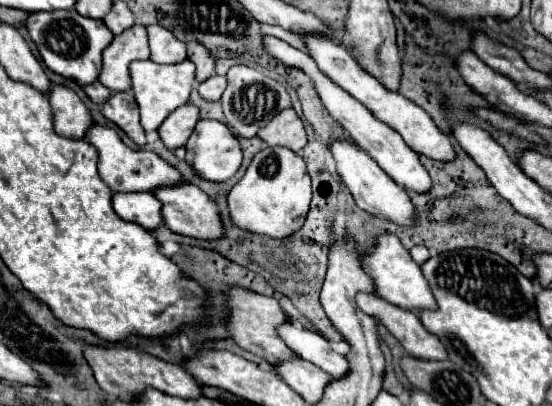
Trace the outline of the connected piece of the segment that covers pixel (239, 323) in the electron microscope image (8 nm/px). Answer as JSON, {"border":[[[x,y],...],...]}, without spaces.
{"border":[[[235,287],[231,289],[231,323],[229,323],[229,331],[231,331],[231,337],[235,339],[235,343],[261,357],[265,363],[269,365],[277,365],[281,361],[289,361],[289,359],[295,359],[297,355],[285,345],[285,341],[281,341],[281,337],[277,335],[277,327],[287,323],[287,313],[281,309],[281,305],[273,299],[273,297],[265,297],[265,295],[257,295],[257,293],[251,293],[247,289],[241,289],[241,287]]]}

